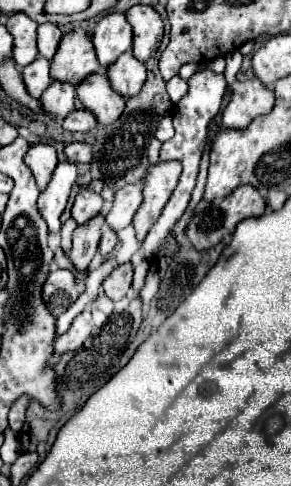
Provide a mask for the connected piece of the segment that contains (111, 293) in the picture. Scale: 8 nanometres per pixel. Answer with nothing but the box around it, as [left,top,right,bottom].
[103,263,133,301]

